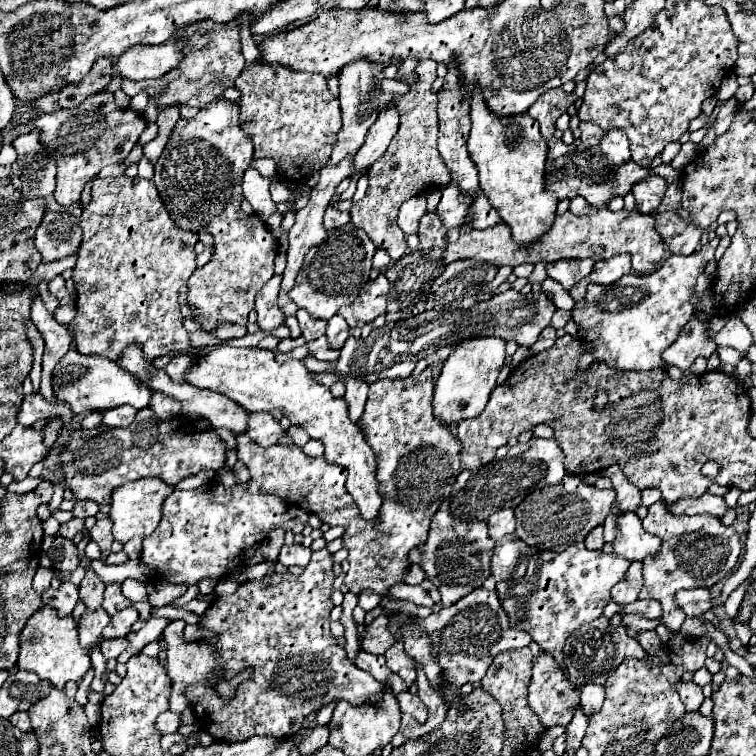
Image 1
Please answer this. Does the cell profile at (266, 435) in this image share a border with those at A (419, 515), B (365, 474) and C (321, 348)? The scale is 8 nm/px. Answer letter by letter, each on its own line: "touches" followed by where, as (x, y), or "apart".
A: touches (258, 443)
B: touches (259, 411)
C: apart

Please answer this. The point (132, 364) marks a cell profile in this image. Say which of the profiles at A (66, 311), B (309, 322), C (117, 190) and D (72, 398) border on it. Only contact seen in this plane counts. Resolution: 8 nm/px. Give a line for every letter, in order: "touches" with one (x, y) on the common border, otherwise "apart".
A: apart
B: apart
C: touches (135, 346)
D: touches (124, 369)

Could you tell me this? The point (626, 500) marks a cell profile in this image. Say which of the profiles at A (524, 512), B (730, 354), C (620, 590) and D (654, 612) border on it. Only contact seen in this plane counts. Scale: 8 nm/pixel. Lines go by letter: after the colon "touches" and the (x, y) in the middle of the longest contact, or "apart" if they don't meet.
A: touches (616, 496)
B: apart
C: apart
D: apart

